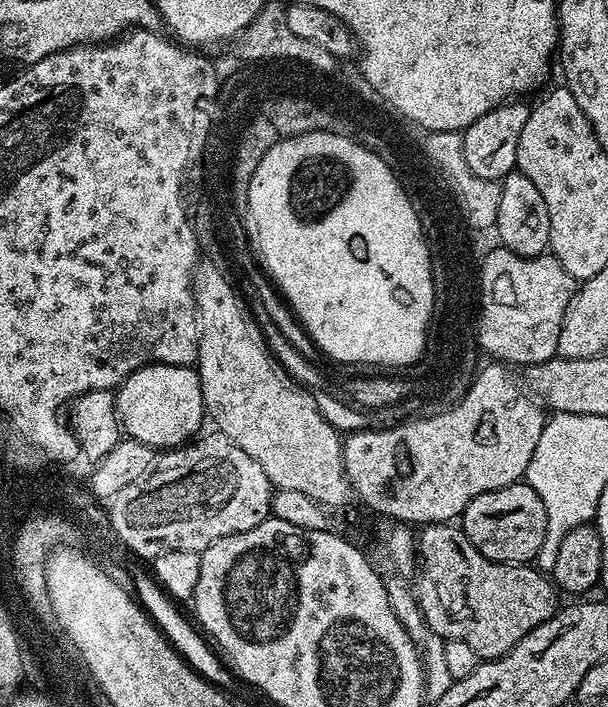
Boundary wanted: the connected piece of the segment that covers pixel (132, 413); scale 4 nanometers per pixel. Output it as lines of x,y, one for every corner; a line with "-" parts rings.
147,364
131,372
115,389
114,395
123,431
131,439
157,450
171,450
189,443
201,431
200,423
206,420
200,374
192,366

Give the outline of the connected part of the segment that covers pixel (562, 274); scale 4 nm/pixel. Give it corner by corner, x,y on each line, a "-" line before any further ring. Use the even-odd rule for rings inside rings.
496,246
496,249
484,260
484,265
478,268
478,292
480,298
480,324
478,322
478,343
489,352
491,359
496,362
503,362
509,366
527,366
529,364
541,364
553,359
557,355
558,334
562,330
562,322
566,314
566,306
570,306
570,298
576,292
578,282
562,266
562,262
557,256
551,254
541,254
539,256
519,256
510,251
509,248

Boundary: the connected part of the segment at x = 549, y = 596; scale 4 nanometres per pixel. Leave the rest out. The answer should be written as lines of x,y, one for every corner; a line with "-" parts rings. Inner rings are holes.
448,522
425,524
419,529
418,575
414,580
414,591
420,601
420,609
429,633
440,636
444,641
466,642
474,649
474,654
480,656
481,661
505,656
523,636
530,634
530,630
542,626
542,622
549,620
558,611
557,589
553,581
539,568
528,564
495,564
494,561
487,560
468,541
463,527
453,526

